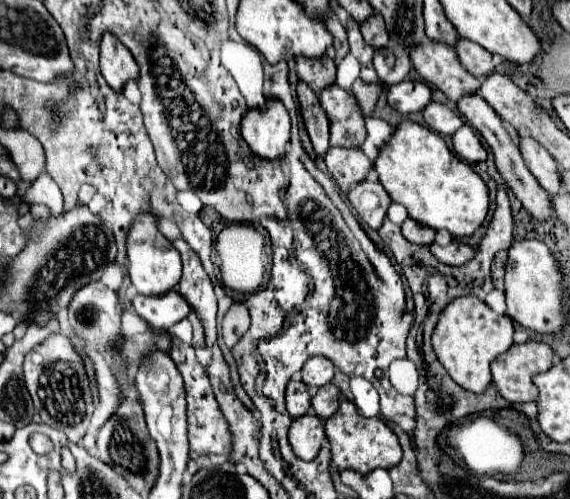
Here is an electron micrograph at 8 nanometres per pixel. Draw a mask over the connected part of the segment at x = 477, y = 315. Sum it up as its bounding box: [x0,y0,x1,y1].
[433,296,513,394]

